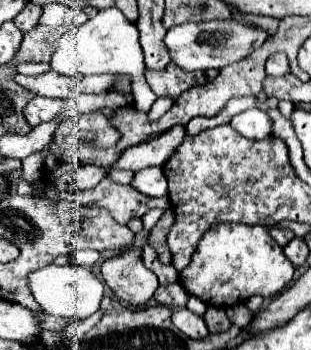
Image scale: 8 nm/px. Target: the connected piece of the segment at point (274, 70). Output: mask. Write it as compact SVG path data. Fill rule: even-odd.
M274 53L272 57L268 57L268 61L266 61L266 73L270 77L282 77L288 71L290 71L288 57L284 57L284 53Z

